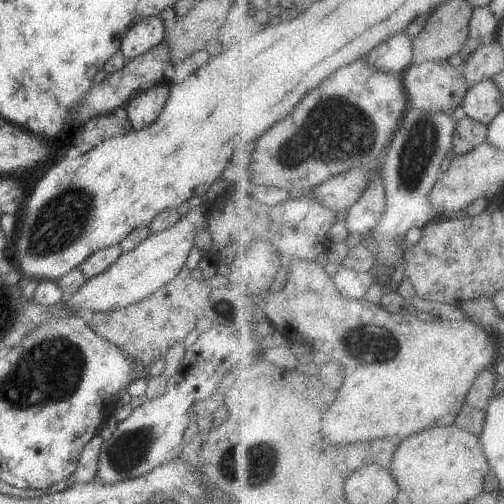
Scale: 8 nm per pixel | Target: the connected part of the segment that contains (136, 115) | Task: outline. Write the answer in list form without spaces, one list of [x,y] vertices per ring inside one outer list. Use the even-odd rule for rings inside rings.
[[[155,84],[135,93],[126,102],[124,108],[134,131],[146,128],[158,118],[169,97],[169,89],[168,84]]]

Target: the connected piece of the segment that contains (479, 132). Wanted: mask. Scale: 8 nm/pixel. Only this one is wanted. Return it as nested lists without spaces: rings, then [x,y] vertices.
[[[461,113],[454,156],[465,155],[489,140],[490,125]]]

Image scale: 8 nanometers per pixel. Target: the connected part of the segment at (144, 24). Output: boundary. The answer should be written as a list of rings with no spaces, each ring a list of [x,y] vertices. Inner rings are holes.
[[[159,16],[143,18],[126,31],[119,51],[126,60],[136,58],[160,44],[167,33],[163,20]]]

